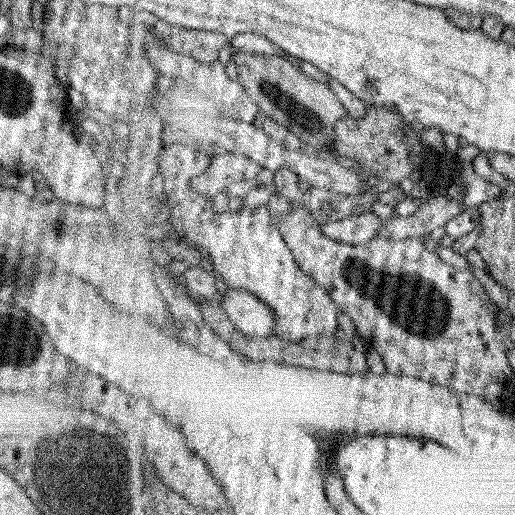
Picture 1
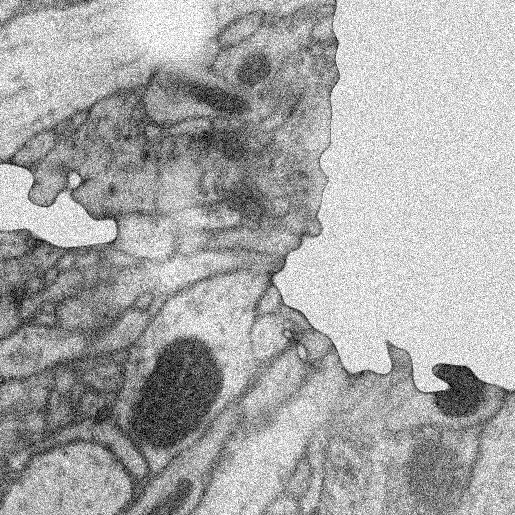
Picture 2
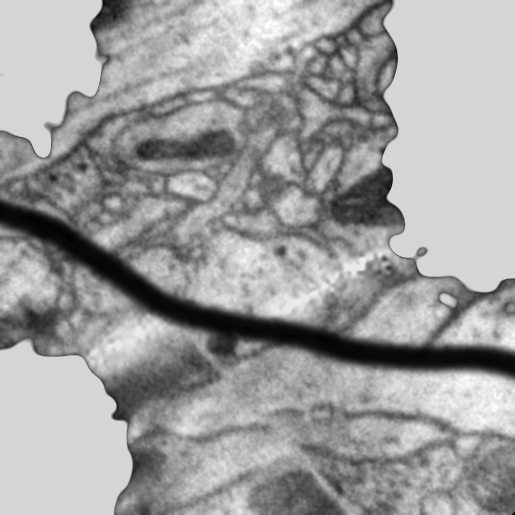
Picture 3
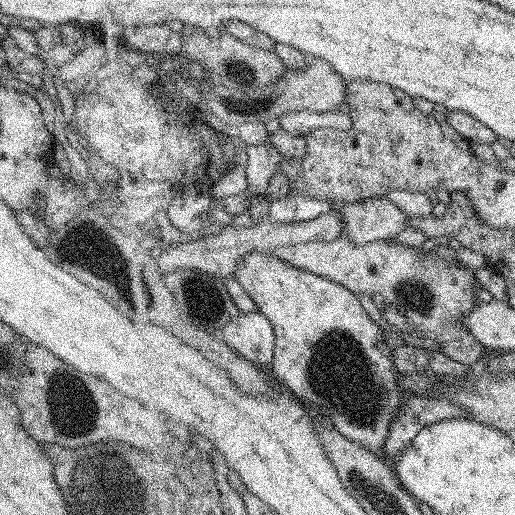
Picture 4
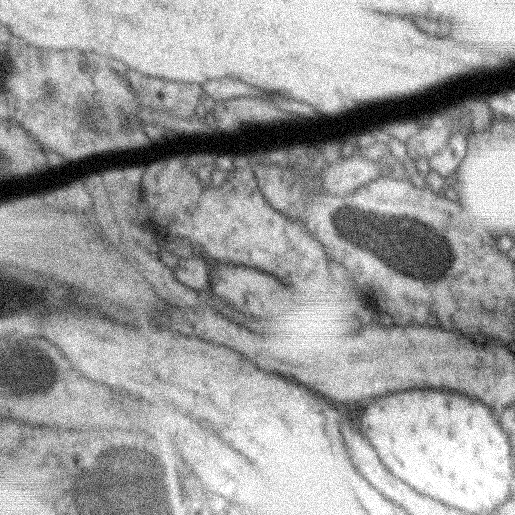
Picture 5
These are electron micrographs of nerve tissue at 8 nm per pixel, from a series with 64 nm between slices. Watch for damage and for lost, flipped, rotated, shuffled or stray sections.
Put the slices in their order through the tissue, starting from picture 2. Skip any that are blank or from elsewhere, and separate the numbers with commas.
2, 4, 1, 5, 3

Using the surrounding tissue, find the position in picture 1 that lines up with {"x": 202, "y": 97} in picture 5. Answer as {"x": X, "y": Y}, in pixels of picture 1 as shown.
{"x": 226, "y": 51}

